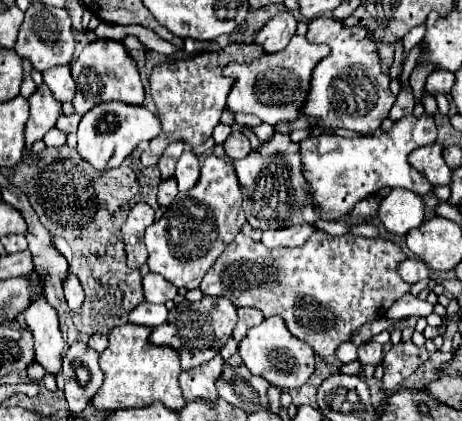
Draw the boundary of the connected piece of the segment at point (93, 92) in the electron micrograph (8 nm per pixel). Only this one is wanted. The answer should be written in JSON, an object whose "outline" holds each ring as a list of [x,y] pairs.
{"outline":[[[95,40],[83,48],[83,52],[71,62],[71,76],[77,82],[77,94],[73,106],[77,114],[85,114],[95,104],[105,100],[121,100],[127,104],[143,104],[143,84],[137,72],[135,60],[127,54],[121,42],[113,40]]]}

